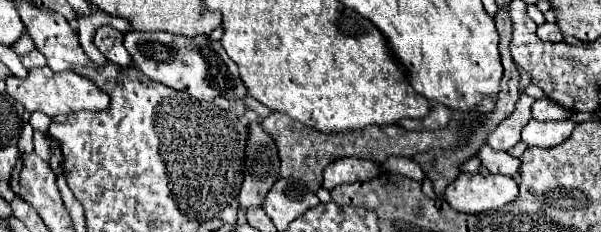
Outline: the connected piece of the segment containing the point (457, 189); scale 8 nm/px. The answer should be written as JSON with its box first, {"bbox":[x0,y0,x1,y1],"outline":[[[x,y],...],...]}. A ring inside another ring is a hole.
{"bbox":[445,174,517,214],"outline":[[[461,174],[445,190],[445,200],[469,214],[497,210],[517,196],[517,182],[503,174]]]}

